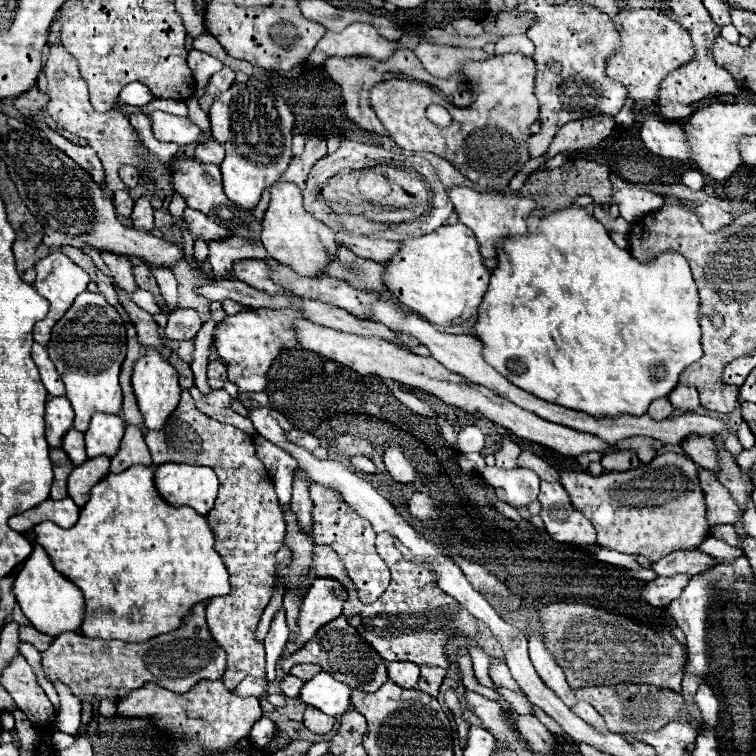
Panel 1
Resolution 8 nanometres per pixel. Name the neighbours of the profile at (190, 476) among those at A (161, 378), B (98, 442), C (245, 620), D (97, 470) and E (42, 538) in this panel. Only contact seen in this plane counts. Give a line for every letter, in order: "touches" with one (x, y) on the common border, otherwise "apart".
A: apart
B: apart
C: touches (197, 465)
D: apart
E: touches (169, 503)

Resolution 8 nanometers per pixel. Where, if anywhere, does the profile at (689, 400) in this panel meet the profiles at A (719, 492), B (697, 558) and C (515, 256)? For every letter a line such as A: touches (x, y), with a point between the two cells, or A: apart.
A: apart
B: apart
C: touches (672, 389)

